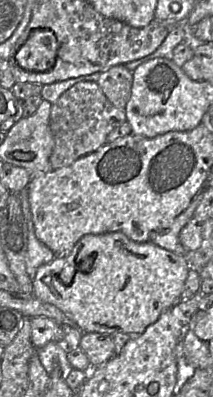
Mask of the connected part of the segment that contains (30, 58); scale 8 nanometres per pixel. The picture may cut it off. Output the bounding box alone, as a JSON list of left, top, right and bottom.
[18,29,58,72]

